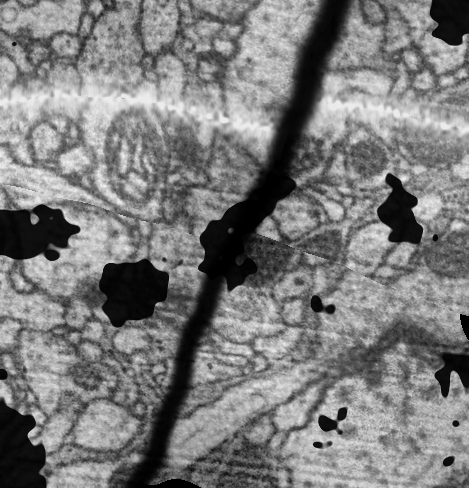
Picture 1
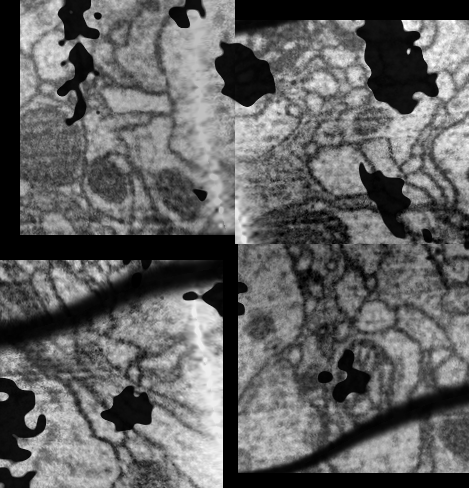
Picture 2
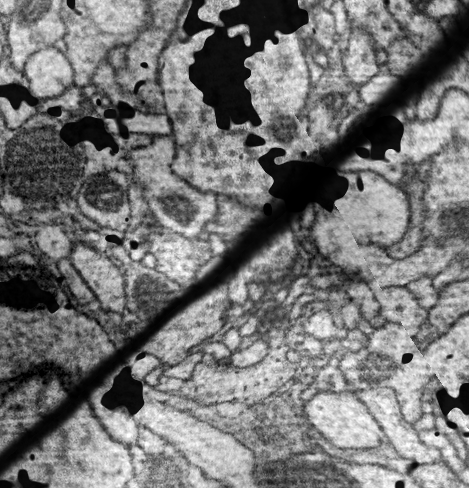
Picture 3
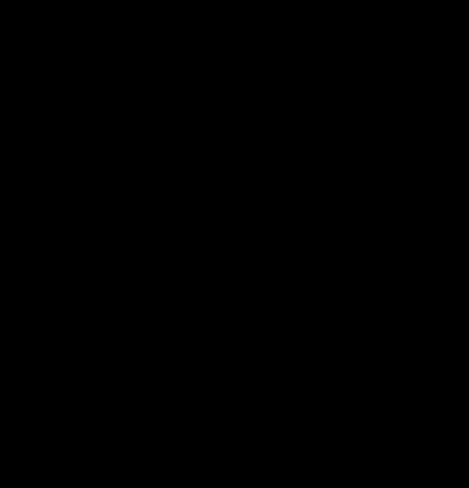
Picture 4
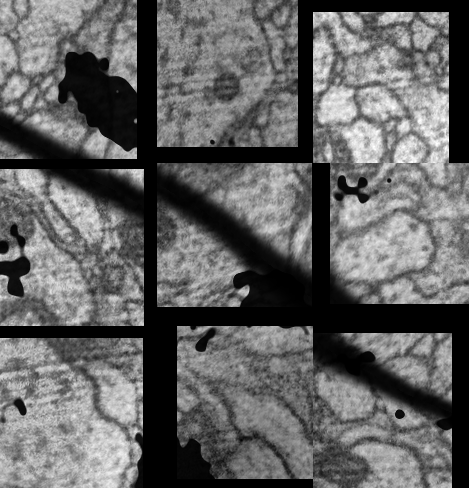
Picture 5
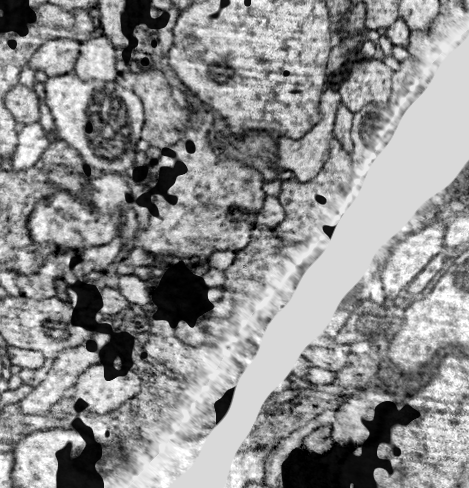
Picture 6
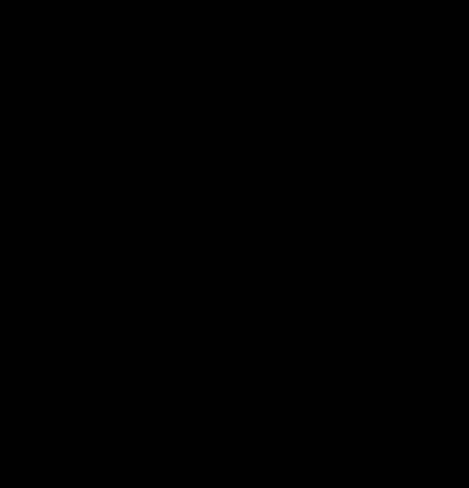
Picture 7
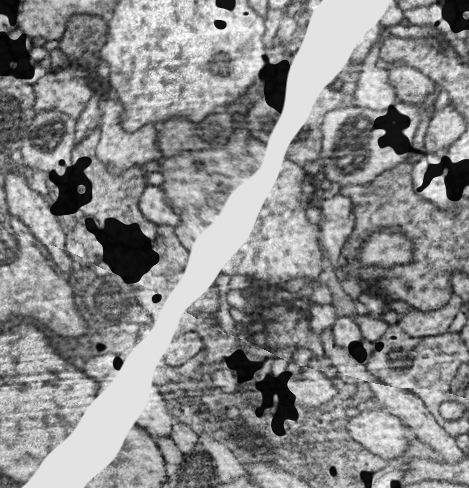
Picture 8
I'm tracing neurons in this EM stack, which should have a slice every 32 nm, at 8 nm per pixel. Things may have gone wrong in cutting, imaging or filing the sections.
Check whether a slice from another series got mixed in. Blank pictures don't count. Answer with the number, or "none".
none

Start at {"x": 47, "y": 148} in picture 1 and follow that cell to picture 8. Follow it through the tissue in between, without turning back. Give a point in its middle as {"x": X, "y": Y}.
{"x": 446, "y": 127}

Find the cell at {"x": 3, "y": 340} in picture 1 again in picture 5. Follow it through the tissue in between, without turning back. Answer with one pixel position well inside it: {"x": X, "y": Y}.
{"x": 425, "y": 349}

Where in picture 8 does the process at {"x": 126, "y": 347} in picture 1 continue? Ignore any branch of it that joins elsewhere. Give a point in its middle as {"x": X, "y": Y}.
{"x": 347, "y": 334}

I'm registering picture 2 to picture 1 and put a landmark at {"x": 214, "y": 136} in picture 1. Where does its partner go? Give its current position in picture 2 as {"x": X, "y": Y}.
{"x": 288, "y": 358}

